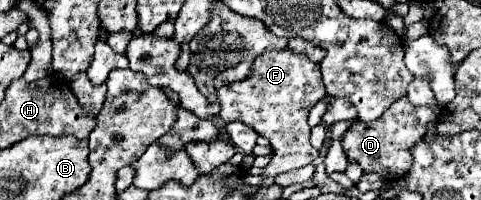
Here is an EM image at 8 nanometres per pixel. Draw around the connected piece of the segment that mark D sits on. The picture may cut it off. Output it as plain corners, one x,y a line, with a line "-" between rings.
393,102
377,122
353,124
341,138
341,146
349,162
355,162
363,172
381,174
383,180
399,180
411,166
409,148
427,132
429,122
437,122
441,110
437,106
415,106
411,102

